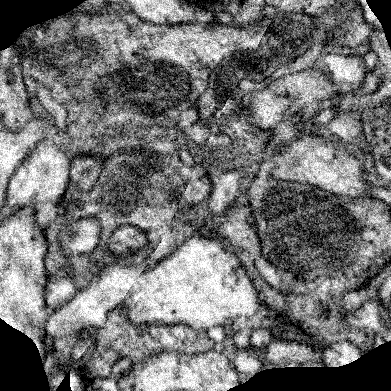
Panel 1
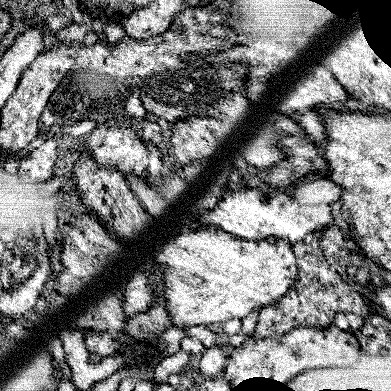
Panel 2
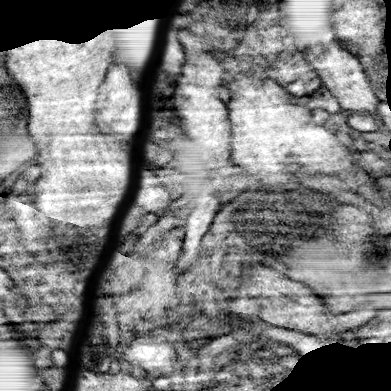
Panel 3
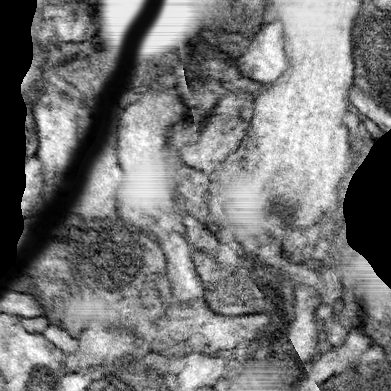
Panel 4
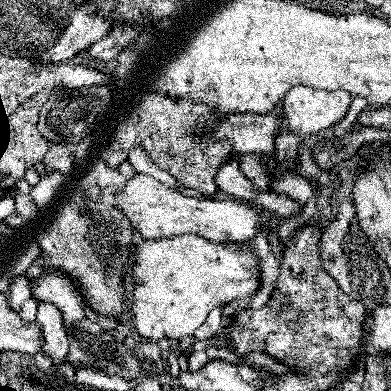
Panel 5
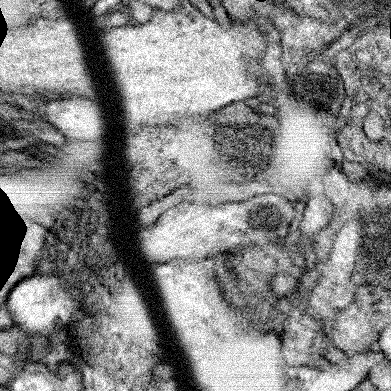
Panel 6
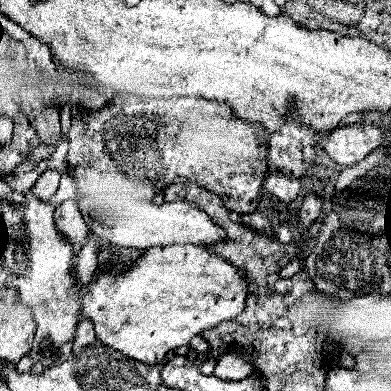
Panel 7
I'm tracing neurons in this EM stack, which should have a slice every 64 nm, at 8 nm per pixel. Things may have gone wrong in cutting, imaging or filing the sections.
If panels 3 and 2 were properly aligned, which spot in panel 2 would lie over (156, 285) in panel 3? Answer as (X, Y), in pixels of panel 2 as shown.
(96, 173)

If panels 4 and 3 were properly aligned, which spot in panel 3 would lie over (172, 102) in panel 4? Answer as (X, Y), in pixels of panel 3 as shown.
(183, 93)

